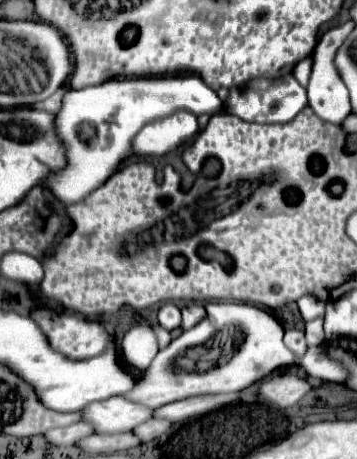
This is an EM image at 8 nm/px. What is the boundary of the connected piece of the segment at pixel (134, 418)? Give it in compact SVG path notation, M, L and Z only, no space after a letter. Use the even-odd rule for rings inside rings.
M110 397L102 403L92 403L82 413L84 419L90 421L98 433L132 431L140 423L146 423L154 417L154 409L134 403L126 397Z

